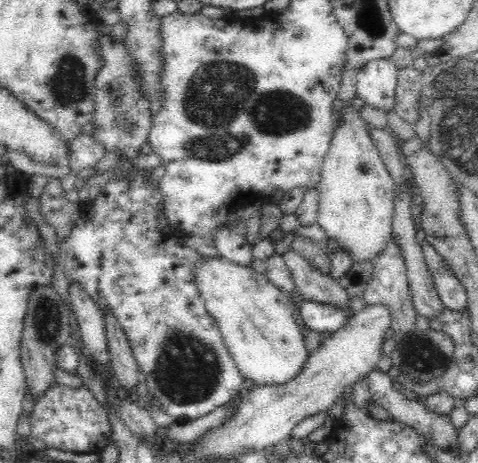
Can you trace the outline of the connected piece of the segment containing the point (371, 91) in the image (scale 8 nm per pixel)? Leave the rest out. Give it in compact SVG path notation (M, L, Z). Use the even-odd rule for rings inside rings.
M391 57L368 60L356 71L355 92L364 99L366 105L384 111L393 110L398 74L399 68Z

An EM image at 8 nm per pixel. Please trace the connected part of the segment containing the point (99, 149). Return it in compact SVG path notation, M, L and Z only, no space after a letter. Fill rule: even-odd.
M90 129L69 140L70 172L60 179L62 189L66 192L75 189L75 180L82 174L92 173L105 152L104 145Z

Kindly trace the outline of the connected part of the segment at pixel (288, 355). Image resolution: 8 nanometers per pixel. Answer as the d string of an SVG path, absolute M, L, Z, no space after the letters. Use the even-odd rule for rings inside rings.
M205 256L192 268L192 283L196 283L196 291L204 301L206 312L217 323L223 342L244 380L267 386L285 384L297 376L309 354L304 336L294 319L291 300L265 274L220 256Z

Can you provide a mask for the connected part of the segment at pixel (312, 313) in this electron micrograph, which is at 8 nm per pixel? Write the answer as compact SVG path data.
M301 301L299 308L304 325L312 332L334 333L348 322L350 309L340 309L334 305L314 301Z

